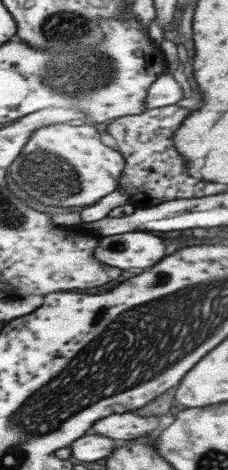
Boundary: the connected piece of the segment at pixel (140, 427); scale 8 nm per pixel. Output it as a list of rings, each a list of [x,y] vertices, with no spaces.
[[[131,412],[111,414],[103,420],[97,420],[89,434],[103,434],[117,442],[131,442],[149,436],[159,428],[159,416],[135,416]]]

